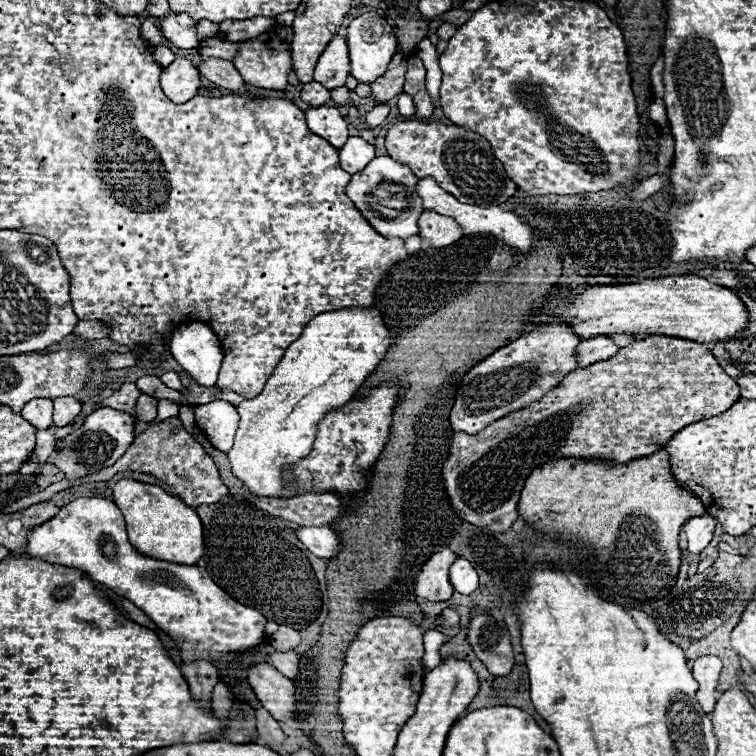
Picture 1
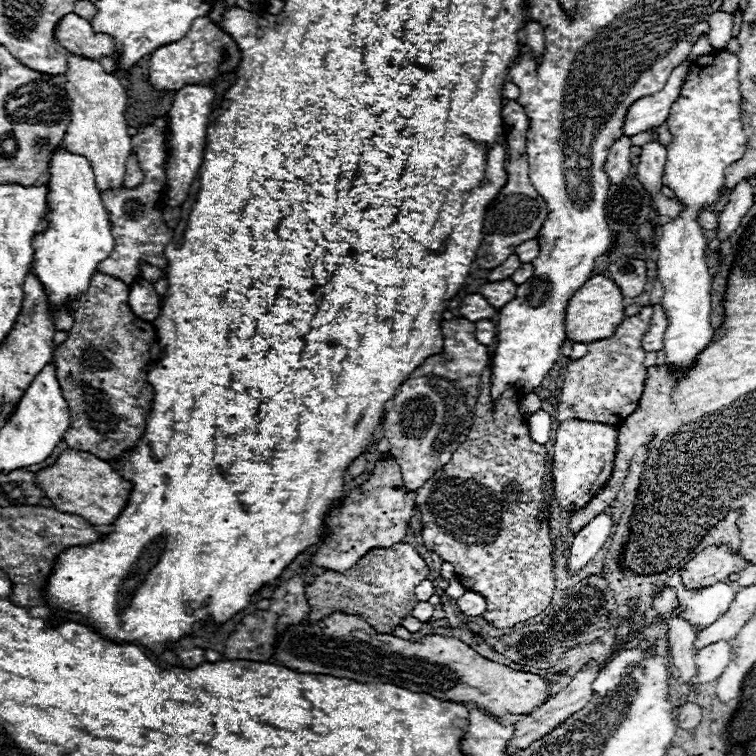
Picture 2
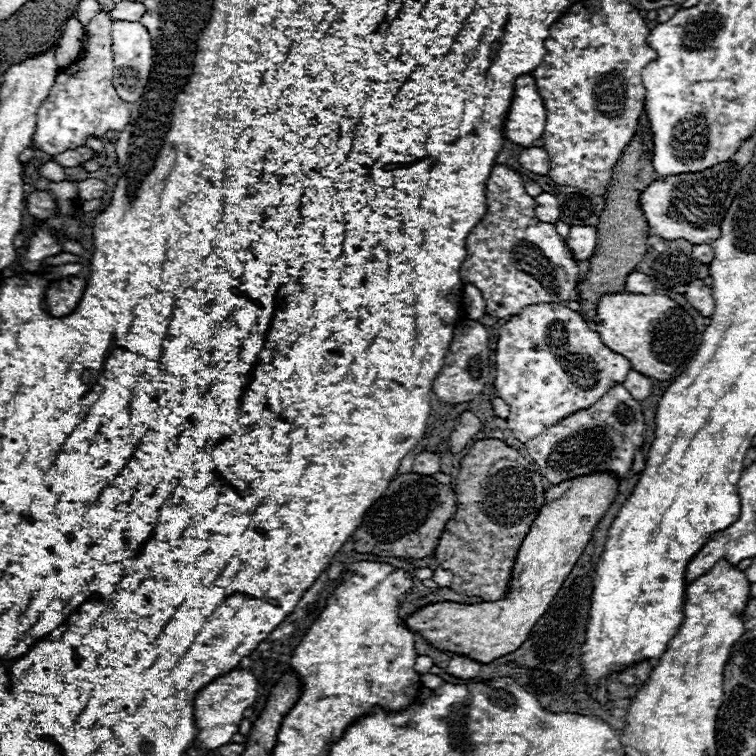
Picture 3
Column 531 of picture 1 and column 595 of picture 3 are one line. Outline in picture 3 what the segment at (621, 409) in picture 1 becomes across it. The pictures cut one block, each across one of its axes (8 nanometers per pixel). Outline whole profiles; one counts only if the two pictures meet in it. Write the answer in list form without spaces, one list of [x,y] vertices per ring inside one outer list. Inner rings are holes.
[[[618,384],[592,408],[574,412],[572,416],[560,420],[534,440],[526,442],[524,448],[550,484],[560,484],[592,472],[612,472],[622,482],[630,472],[634,454],[644,446],[644,430],[646,422],[640,402]]]

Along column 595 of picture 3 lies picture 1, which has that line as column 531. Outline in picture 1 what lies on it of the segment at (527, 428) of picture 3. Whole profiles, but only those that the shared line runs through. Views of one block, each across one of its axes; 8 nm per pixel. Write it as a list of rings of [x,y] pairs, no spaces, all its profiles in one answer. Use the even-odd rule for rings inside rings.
[[[552,316],[550,320],[538,324],[536,330],[510,342],[506,348],[498,348],[478,366],[470,368],[462,378],[450,412],[452,430],[466,434],[482,432],[502,416],[518,412],[544,398],[564,380],[566,374],[578,368],[578,344],[580,336],[572,330],[572,326],[562,322],[560,316]]]

